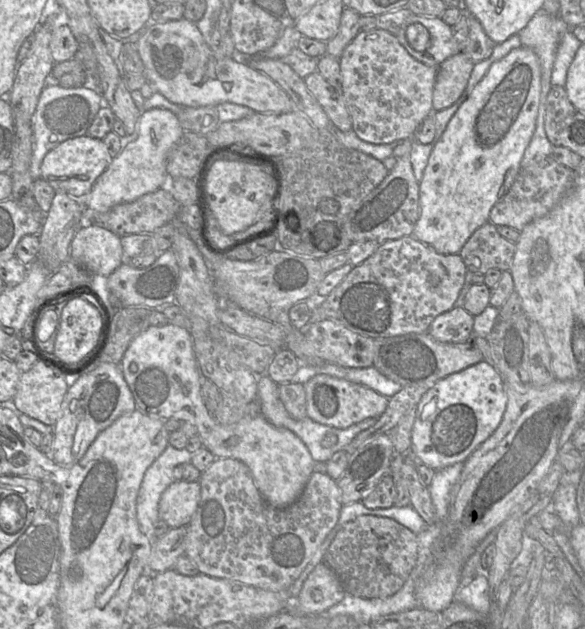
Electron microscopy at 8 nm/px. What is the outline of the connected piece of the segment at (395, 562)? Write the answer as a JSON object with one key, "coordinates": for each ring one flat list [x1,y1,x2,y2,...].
{"coordinates":[[361,515,337,532,323,562,336,574,346,594,373,599,399,591,415,567,417,555,416,534,408,528,391,518]]}

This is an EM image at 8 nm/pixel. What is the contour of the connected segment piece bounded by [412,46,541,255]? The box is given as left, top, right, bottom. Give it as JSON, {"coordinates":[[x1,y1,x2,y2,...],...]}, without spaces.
{"coordinates":[[520,46,494,62,450,119,434,145,419,183,420,217,412,236,440,254,459,254,479,227,489,221,492,207,507,193,533,136,541,93,541,72,536,54]]}

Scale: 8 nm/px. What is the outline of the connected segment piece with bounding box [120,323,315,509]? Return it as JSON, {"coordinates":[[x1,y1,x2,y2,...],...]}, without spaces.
{"coordinates":[[172,323,150,325,131,341,120,366,138,410,162,420,174,418,195,425,203,447,216,458,237,459,248,466,259,492,270,506,289,507,301,495,315,466,305,444,295,433,273,426,261,414,232,425,220,424,204,403,199,365,187,329]]}

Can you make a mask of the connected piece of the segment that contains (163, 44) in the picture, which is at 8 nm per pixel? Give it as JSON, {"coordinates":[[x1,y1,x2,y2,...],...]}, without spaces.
{"coordinates":[[184,17,165,23,149,22,136,45,145,67,145,78,174,104,203,107,231,102,263,114,296,110,288,94,265,74,231,58,214,57,197,24]]}

